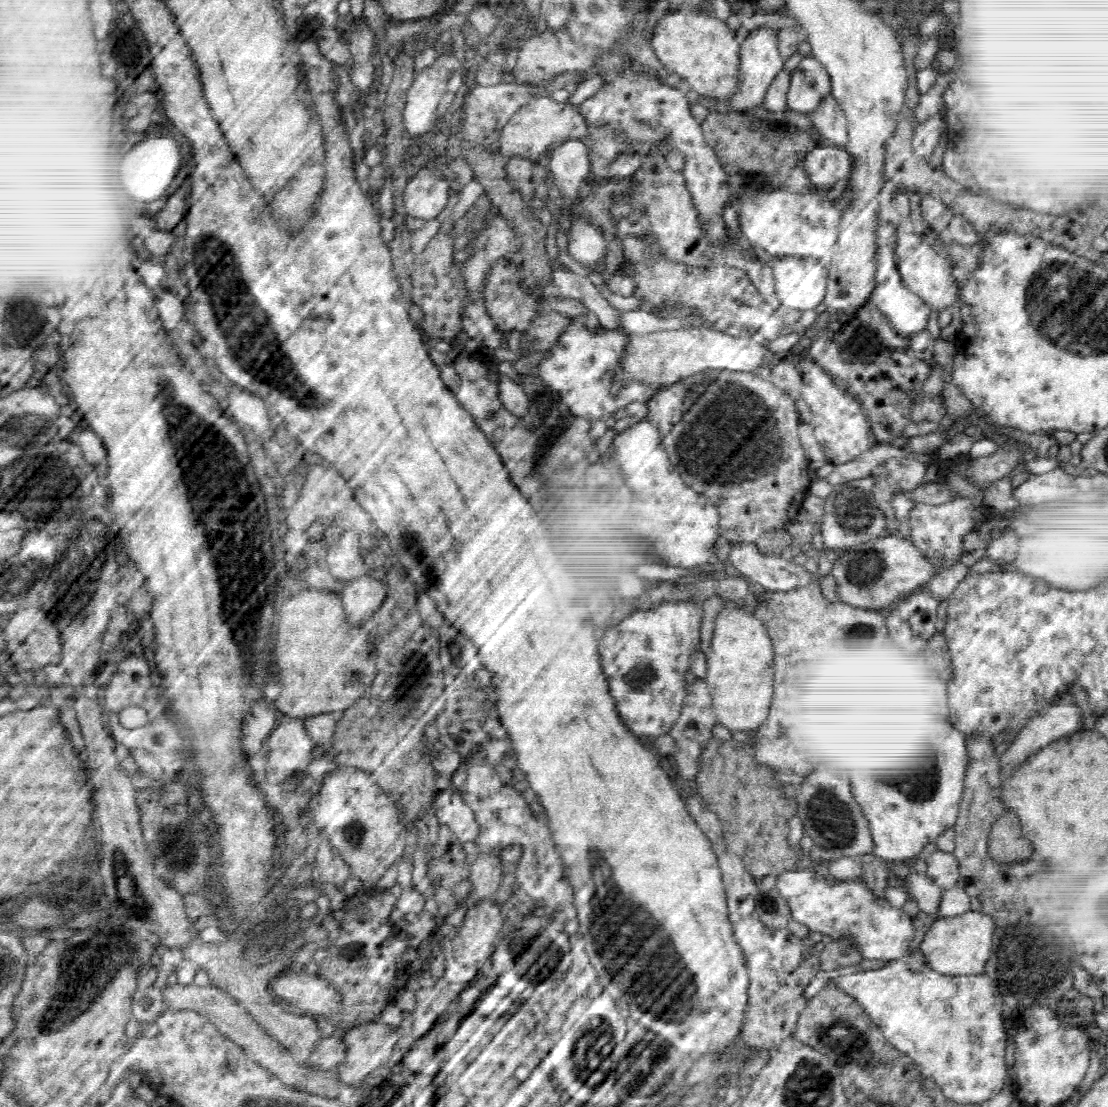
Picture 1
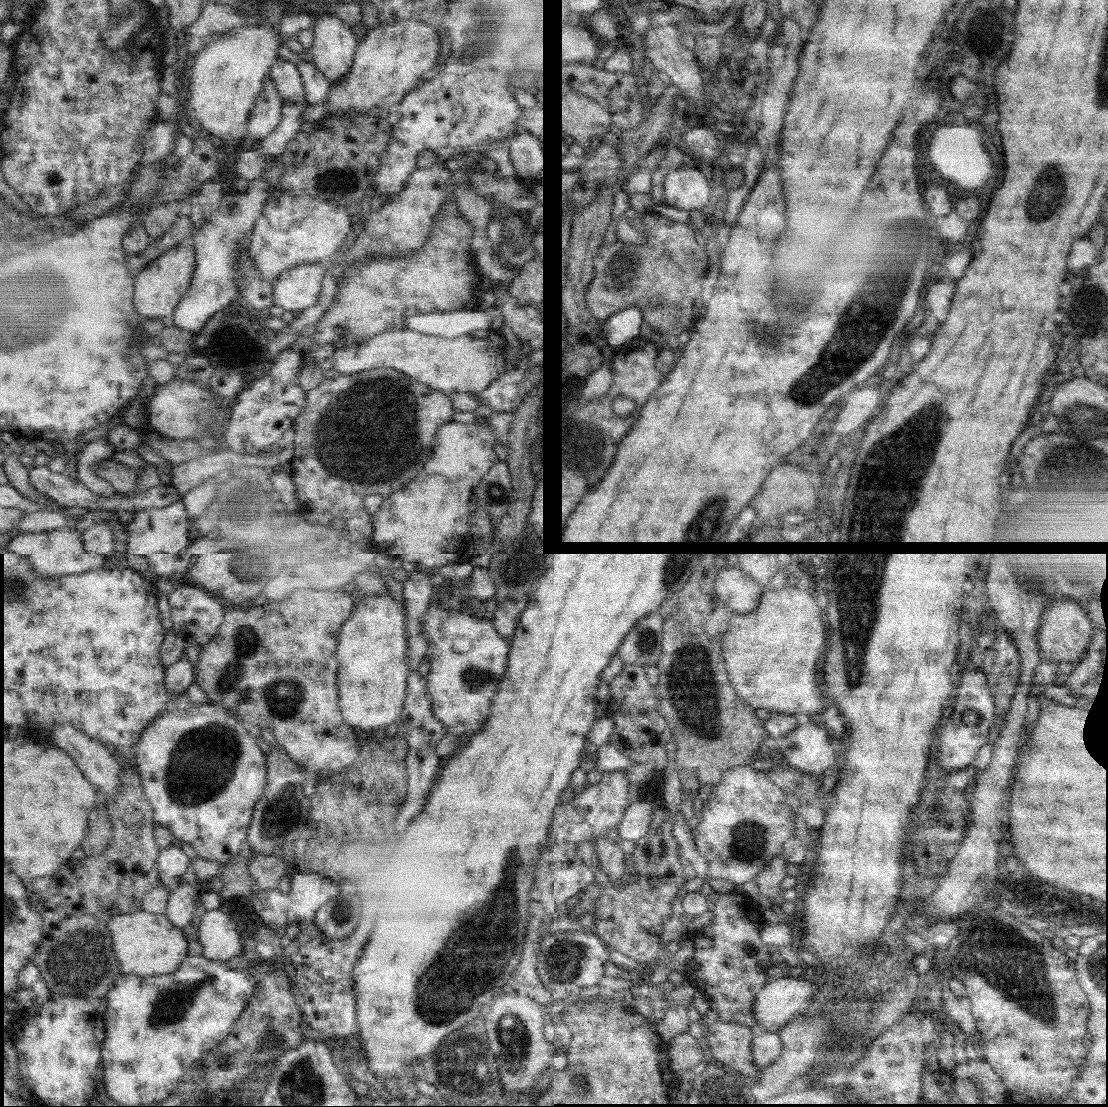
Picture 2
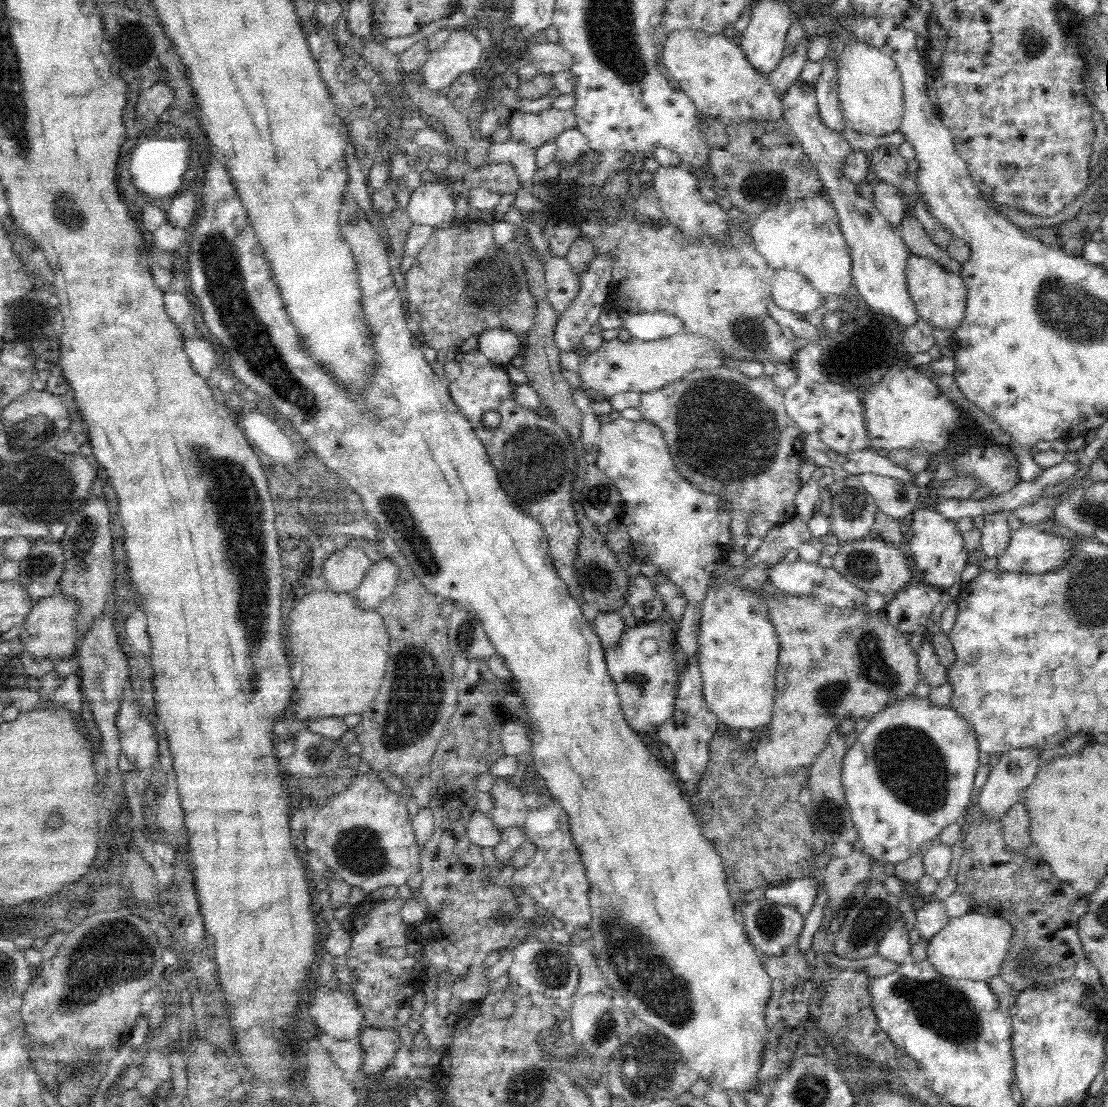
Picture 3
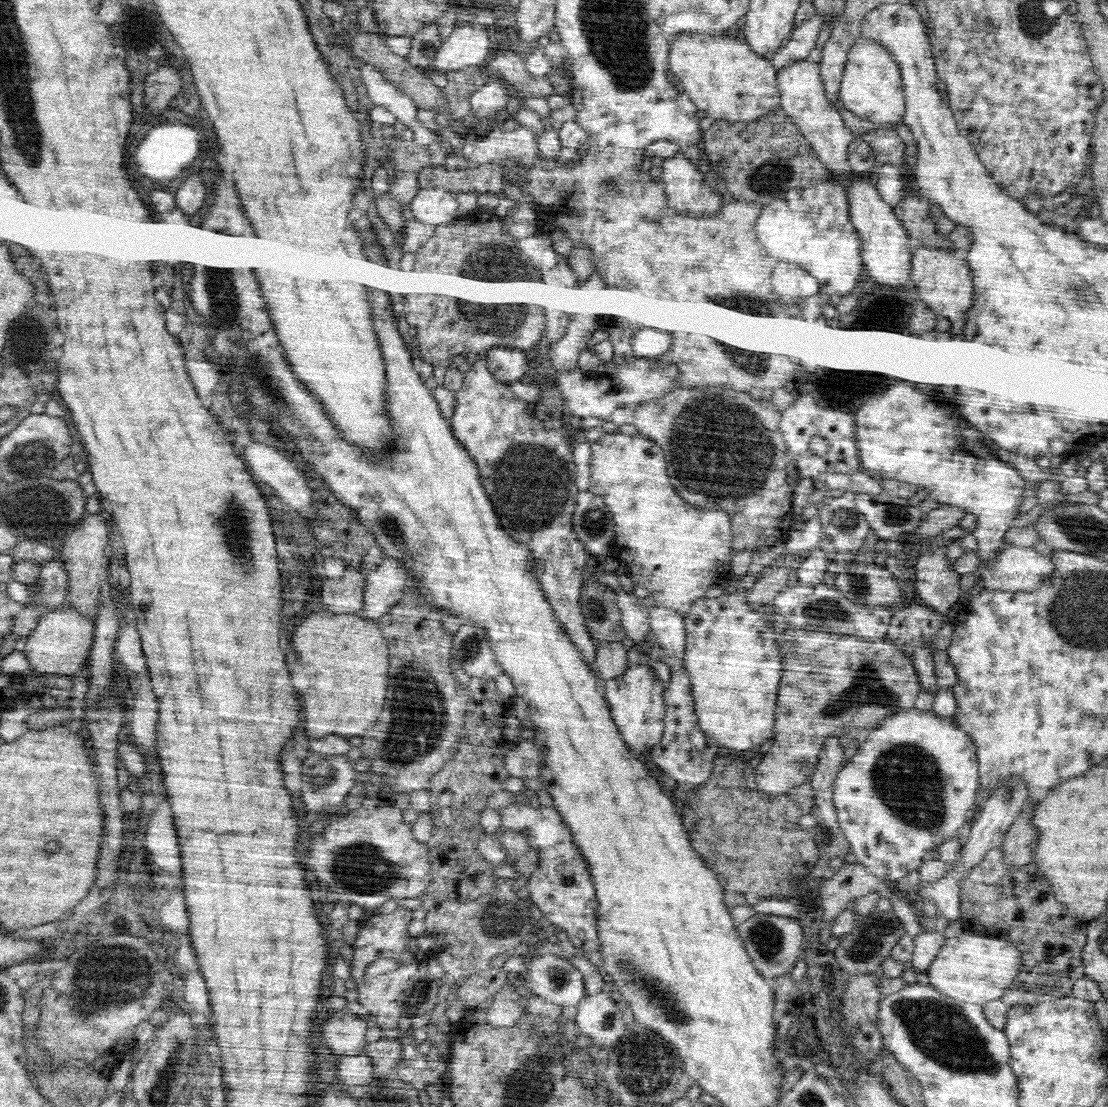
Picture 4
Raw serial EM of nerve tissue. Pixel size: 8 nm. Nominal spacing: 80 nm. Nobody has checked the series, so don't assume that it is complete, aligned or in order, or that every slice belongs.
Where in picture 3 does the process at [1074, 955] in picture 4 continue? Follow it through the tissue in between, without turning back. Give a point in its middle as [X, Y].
[1043, 911]

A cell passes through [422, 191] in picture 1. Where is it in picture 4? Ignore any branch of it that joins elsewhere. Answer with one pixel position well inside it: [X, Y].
[435, 207]

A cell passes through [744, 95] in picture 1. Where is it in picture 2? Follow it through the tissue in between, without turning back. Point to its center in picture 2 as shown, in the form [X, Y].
[334, 47]

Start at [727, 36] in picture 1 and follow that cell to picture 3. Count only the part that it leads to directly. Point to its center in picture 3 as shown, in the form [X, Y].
[710, 68]

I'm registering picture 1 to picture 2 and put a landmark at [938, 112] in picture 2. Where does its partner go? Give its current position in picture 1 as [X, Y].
[176, 124]

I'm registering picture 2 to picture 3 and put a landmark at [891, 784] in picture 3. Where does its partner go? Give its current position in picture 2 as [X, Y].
[220, 783]

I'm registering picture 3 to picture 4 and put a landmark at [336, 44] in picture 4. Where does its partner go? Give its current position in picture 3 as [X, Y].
[335, 47]

